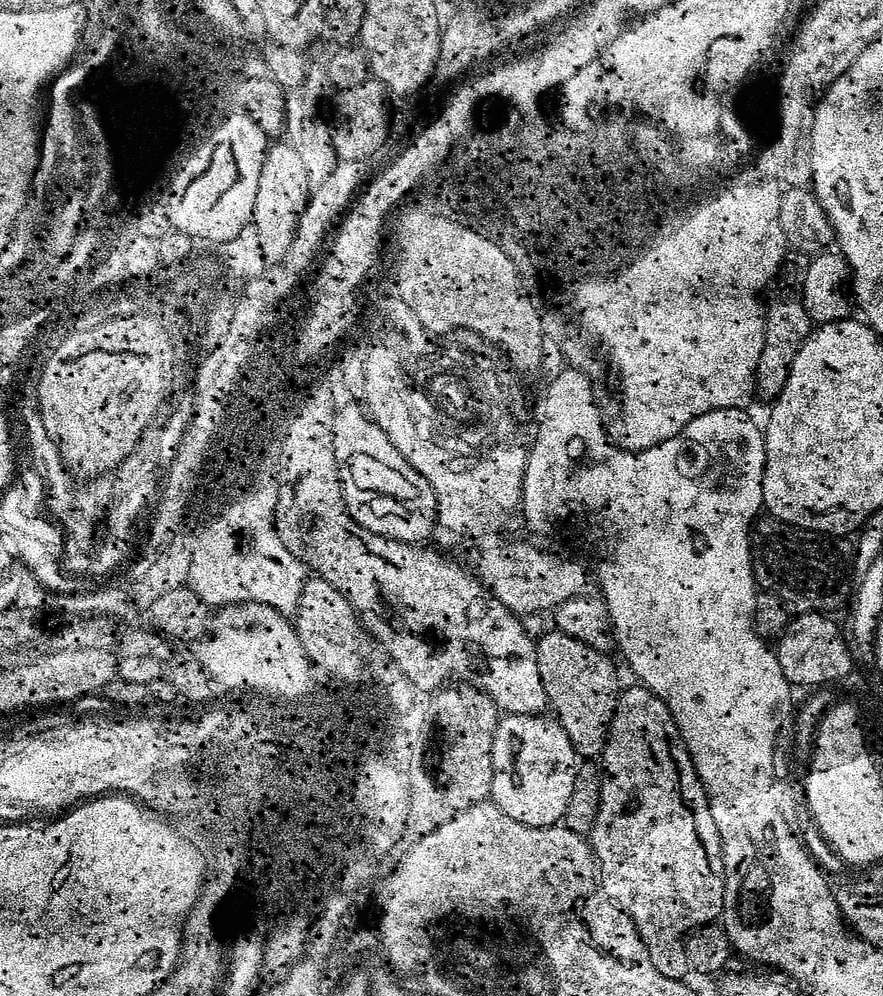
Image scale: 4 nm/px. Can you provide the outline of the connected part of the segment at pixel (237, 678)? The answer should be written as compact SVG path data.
M249 600L217 607L210 620L210 631L195 641L195 659L213 679L230 679L256 692L268 687L287 697L298 694L299 688L304 688L306 679L304 661L292 632L288 632L287 624L276 616L278 611Z

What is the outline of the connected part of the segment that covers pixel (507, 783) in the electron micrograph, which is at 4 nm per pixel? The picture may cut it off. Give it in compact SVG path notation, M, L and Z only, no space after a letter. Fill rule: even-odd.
M511 714L499 717L496 731L491 736L494 774L490 800L510 814L510 818L526 826L550 828L564 819L570 790L574 790L578 753L563 725L544 719L548 718Z

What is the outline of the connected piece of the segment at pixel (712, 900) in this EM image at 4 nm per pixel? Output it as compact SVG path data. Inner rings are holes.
M643 686L628 688L619 693L616 701L616 712L612 715L612 723L608 725L608 739L604 742L602 749L602 779L600 782L600 809L596 815L596 821L590 833L590 847L595 859L600 877L600 887L605 894L620 907L626 915L636 924L640 931L640 937L648 948L650 962L654 962L654 970L666 978L684 980L689 975L688 954L685 948L685 940L689 932L697 929L702 924L713 923L716 916L724 908L724 888L726 892L726 881L724 878L724 855L720 849L720 835L718 826L714 826L714 818L710 814L708 796L704 793L704 784L696 773L696 767L684 740L680 737L678 726L672 717L672 711L668 704L661 698L655 696L651 690Z

